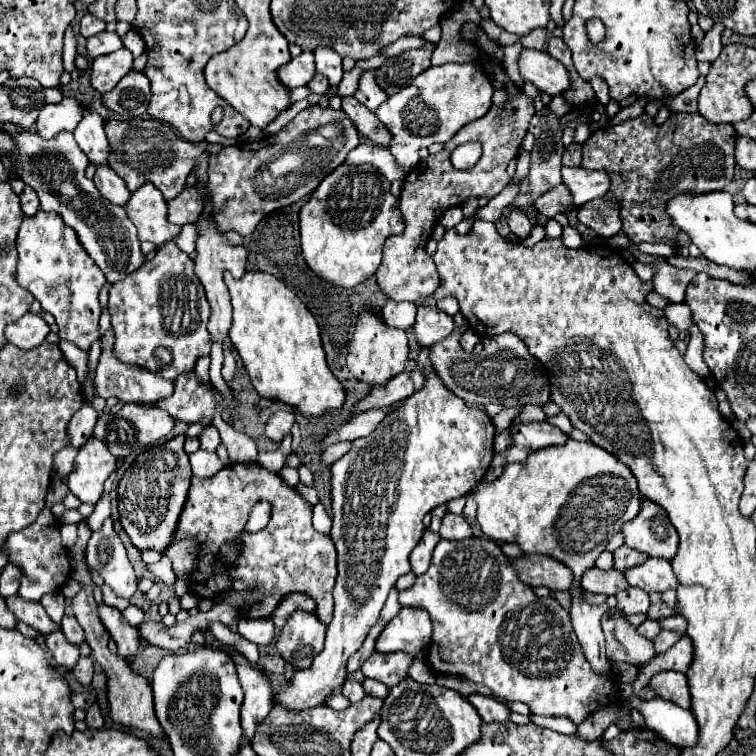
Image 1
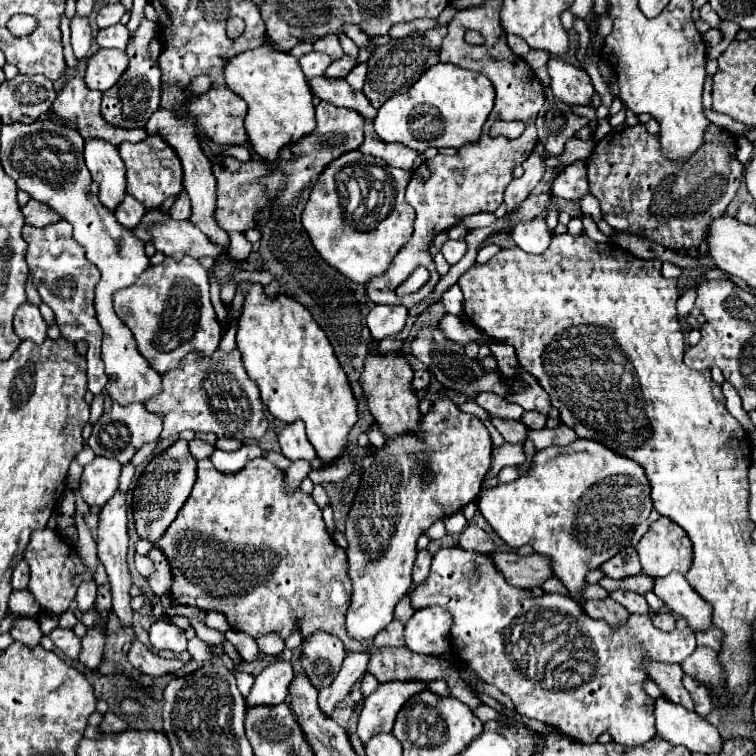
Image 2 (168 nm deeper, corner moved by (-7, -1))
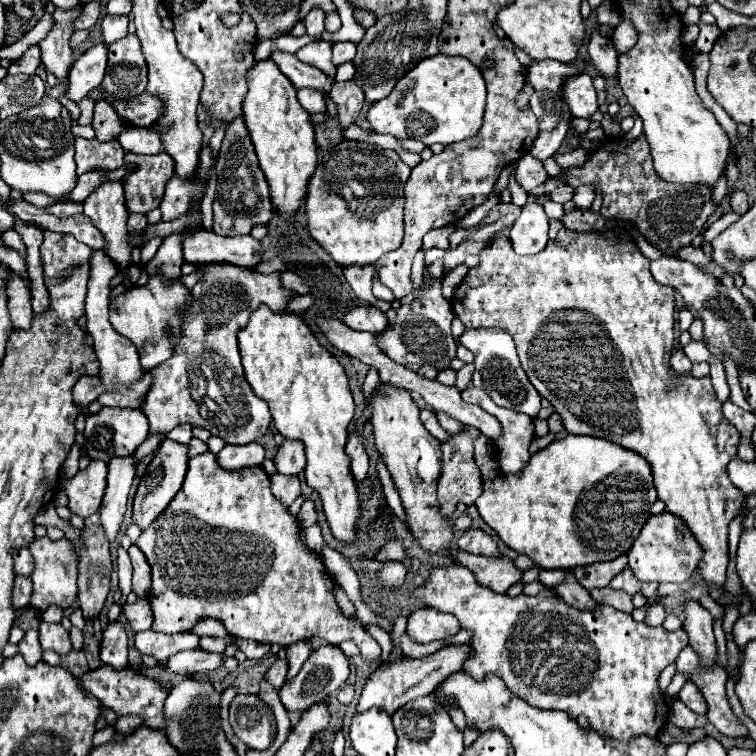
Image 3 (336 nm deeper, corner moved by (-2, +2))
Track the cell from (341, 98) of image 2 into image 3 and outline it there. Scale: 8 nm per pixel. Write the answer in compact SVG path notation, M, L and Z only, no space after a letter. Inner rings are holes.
M275 50L269 58L291 80L291 84L295 88L315 88L319 92L325 92L325 90L331 90L331 86L333 86L333 78L325 76L323 72L319 72L313 66L303 64L295 54Z

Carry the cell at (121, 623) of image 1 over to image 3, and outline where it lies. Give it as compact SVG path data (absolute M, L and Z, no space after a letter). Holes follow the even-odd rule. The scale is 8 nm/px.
M187 650L187 652L177 652L175 656L169 658L167 670L175 674L207 674L223 666L225 656L223 654L211 654L205 650Z

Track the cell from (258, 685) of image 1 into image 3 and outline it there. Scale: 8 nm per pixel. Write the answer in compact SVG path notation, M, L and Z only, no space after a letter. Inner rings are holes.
M277 660L269 670L267 670L267 680L279 690L281 686L283 686L283 682L285 682L285 678L287 678L287 668L289 668L289 664L287 664L287 660Z

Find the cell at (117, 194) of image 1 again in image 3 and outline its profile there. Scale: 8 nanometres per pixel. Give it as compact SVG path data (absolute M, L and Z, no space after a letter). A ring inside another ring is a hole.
M129 214L127 228L131 228L131 232L135 232L135 236L139 236L139 232L143 232L143 228L147 228L147 218L143 214Z

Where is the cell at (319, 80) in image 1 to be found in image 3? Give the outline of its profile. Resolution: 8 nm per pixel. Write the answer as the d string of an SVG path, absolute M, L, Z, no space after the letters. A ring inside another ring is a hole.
M337 42L333 44L333 64L339 66L355 58L355 44L353 42Z

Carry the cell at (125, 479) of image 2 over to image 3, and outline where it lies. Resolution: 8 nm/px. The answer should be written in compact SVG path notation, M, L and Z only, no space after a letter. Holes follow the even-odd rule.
M151 434L151 436L149 436L149 438L147 438L139 448L137 448L137 452L139 452L139 460L141 460L141 458L145 458L147 454L153 454L153 452L159 448L161 440L163 440L163 436L157 440L157 436L153 436L153 434Z

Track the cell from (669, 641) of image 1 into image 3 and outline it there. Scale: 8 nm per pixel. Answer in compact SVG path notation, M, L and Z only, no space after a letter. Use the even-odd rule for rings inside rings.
M459 564L435 568L427 582L415 590L415 596L425 606L451 612L461 622L461 628L473 632L471 646L475 652L465 662L465 670L475 680L485 674L495 674L505 680L515 696L531 706L563 710L571 718L583 714L599 734L613 736L621 742L629 742L639 734L657 738L667 722L669 706L657 686L657 678L687 646L687 634L683 630L667 632L661 626L651 628L607 604L593 610L577 610L559 596L519 594L511 598L507 594L495 594L477 584L475 576ZM543 640L547 644L553 640L547 652L541 646ZM539 652L543 656L551 652L561 664L551 664L551 670L541 674Z

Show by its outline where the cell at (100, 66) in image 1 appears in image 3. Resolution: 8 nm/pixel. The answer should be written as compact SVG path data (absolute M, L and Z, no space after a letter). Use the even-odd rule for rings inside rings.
M97 44L83 56L79 56L71 66L65 96L73 102L79 102L83 96L87 96L89 90L97 88L103 82L105 68L107 68L107 46Z

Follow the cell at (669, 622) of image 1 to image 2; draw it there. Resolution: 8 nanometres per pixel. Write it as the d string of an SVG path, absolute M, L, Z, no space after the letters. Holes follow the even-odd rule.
M712 627L712 629L708 629L708 631L694 631L696 633L696 643L698 645L708 645L708 647L712 647L714 651L718 651L720 649L720 641L722 641L722 631L718 629L718 627Z

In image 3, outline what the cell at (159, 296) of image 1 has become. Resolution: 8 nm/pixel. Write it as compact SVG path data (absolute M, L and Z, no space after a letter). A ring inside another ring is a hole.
M151 276L147 286L135 286L129 292L115 298L109 306L109 320L111 326L131 340L139 352L139 360L143 370L153 370L161 362L169 360L173 356L173 350L177 346L177 338L169 334L169 326L173 334L181 334L181 320L183 316L177 314L177 308L185 308L191 302L191 290L181 286L181 282L163 284L161 276Z

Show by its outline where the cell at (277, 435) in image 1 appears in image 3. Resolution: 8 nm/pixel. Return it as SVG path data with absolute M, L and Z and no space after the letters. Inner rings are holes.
M285 440L273 462L275 462L275 468L277 468L279 474L283 474L283 476L299 476L303 472L303 468L305 468L303 444Z

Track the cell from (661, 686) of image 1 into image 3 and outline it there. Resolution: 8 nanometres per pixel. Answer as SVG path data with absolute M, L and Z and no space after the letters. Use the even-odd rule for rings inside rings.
M687 682L681 692L679 692L679 700L685 702L687 708L691 708L695 714L705 714L707 712L707 704L703 694L699 692L699 688L693 682Z

